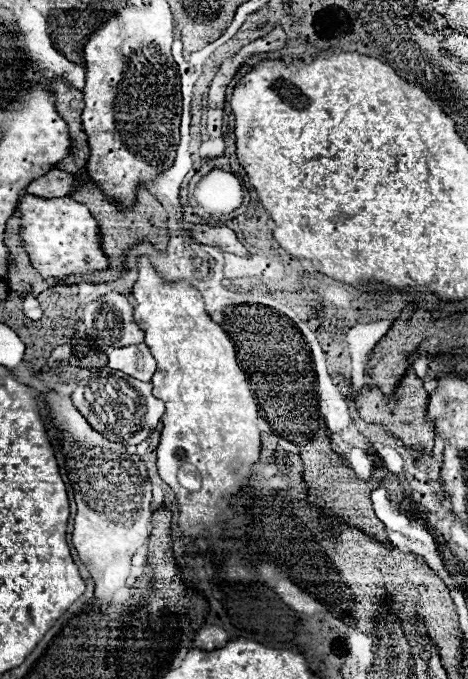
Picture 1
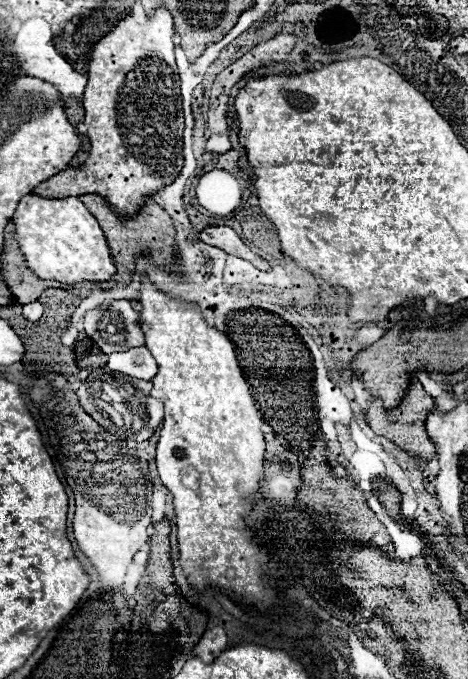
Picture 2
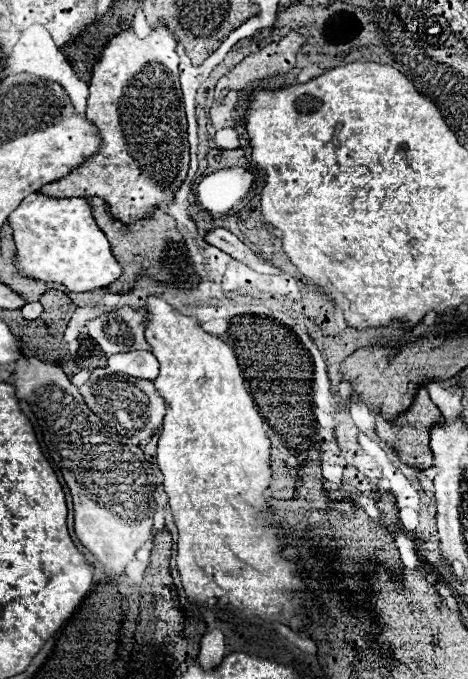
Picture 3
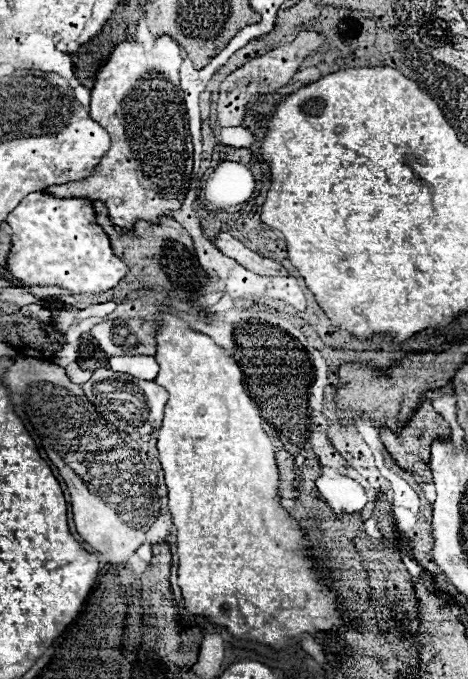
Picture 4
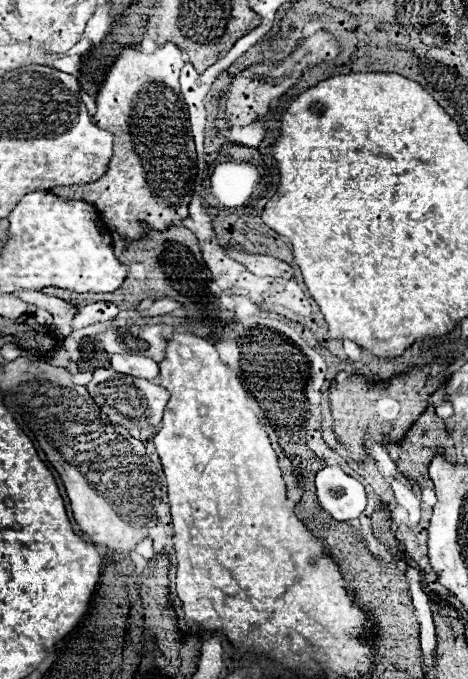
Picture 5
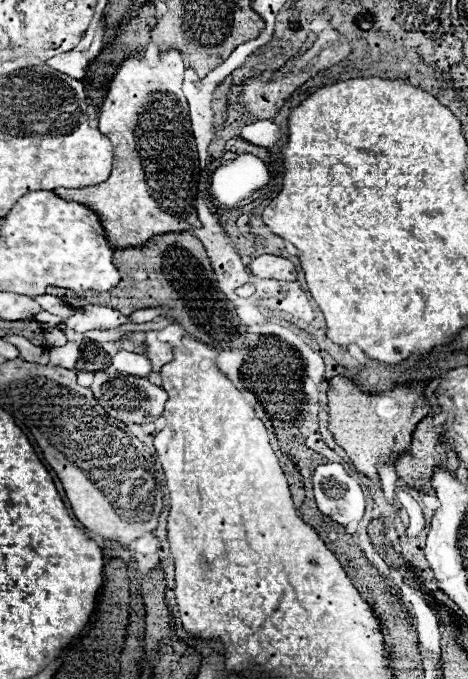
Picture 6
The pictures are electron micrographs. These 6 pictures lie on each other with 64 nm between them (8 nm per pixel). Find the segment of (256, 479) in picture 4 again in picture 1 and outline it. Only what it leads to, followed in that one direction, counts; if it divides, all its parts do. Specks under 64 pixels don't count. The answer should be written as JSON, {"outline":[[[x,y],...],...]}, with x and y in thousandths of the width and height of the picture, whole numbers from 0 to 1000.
{"outline":[[[316,377],[295,380],[295,409],[282,421],[286,433],[286,468],[291,477],[312,489],[312,507],[325,524],[338,533],[338,545],[325,554],[329,574],[325,580],[355,595],[355,610],[346,616],[346,645],[338,654],[338,695],[346,707],[376,728],[376,739],[385,748],[380,775],[393,792],[419,795],[436,789],[444,804],[470,819],[479,831],[470,831],[470,848],[483,857],[538,857],[543,837],[517,804],[500,795],[470,795],[479,784],[483,766],[500,757],[487,745],[487,733],[509,728],[513,719],[530,713],[530,701],[538,698],[538,683],[556,669],[556,633],[549,624],[551,595],[534,577],[526,551],[513,545],[504,533],[504,515],[474,480],[436,459],[436,445],[427,430],[397,412],[355,415],[338,398],[325,392]]]}

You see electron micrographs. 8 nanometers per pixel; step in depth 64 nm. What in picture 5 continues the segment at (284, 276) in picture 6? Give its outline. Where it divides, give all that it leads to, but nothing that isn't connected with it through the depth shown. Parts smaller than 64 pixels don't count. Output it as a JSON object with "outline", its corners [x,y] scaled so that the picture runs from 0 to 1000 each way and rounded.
{"outline":[[[483,359],[479,362],[483,374],[491,374],[491,380],[509,383],[513,389],[521,389],[538,404],[547,406],[581,406],[581,409],[628,409],[628,398],[620,395],[620,389],[581,380],[581,377],[556,377],[556,374],[534,374],[526,368],[513,368],[504,359]]]}

